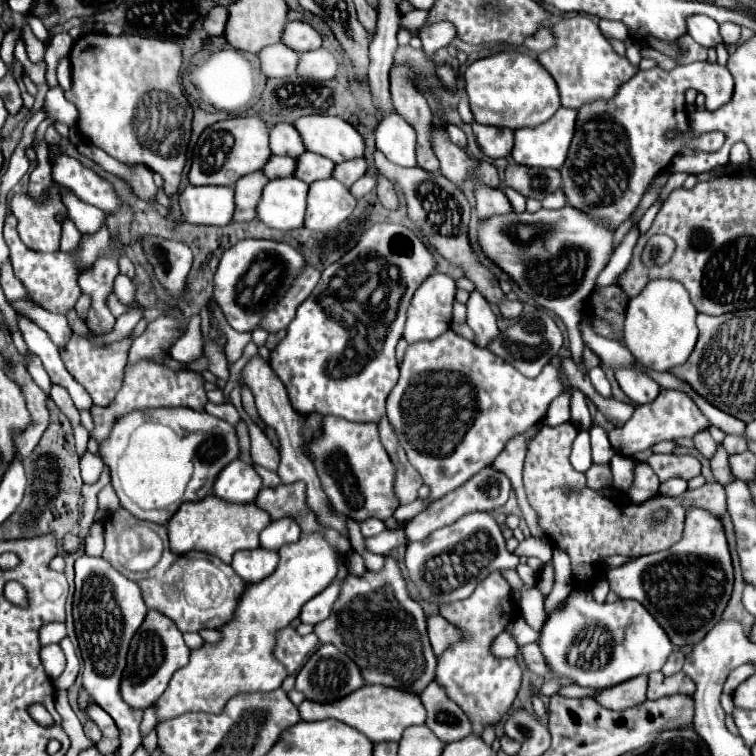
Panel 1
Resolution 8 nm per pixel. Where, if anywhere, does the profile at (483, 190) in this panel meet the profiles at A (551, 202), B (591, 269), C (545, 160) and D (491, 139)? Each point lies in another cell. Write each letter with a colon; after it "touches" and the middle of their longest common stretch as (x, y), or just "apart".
A: apart
B: touches (497, 215)
C: apart
D: apart

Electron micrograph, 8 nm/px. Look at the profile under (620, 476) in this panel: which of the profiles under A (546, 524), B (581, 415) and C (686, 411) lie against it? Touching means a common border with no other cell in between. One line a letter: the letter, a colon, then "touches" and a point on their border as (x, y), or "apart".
A: touches (617, 489)
B: apart
C: touches (623, 455)

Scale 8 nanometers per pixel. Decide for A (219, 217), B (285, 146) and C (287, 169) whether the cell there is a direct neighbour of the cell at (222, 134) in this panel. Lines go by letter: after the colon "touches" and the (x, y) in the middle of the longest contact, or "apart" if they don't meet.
A: touches (210, 184)
B: touches (268, 142)
C: touches (265, 161)

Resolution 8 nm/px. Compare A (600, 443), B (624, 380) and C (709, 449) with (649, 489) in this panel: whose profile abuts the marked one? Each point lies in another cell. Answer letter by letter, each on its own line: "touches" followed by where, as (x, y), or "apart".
A: apart
B: apart
C: apart

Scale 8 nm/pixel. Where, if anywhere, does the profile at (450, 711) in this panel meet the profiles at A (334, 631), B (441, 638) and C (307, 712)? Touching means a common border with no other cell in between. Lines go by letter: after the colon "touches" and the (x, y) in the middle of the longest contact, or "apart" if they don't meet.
A: touches (425, 687)
B: apart
C: touches (424, 707)

